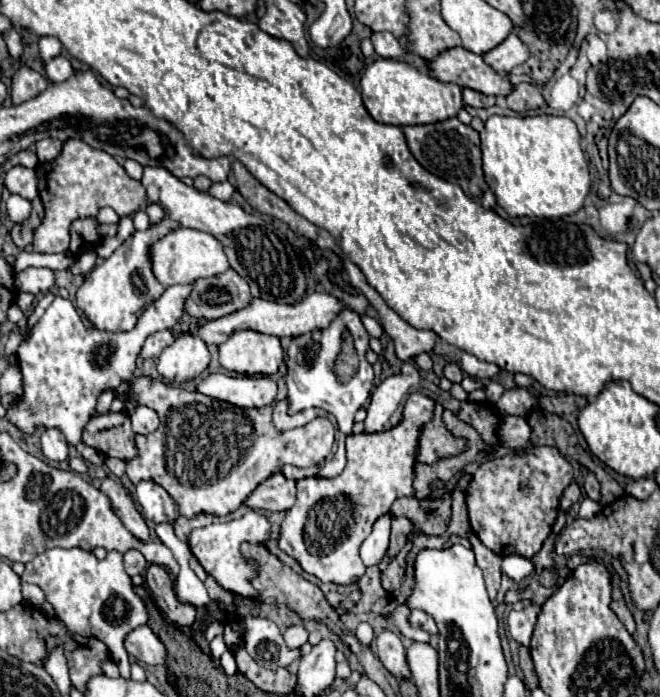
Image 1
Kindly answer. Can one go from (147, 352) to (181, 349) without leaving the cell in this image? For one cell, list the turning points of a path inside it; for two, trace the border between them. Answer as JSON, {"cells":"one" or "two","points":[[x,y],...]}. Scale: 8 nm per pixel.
{"cells":"two","points":[[157,360],[160,357],[160,354],[166,348],[168,348],[168,346],[171,346],[181,336],[181,334]]}

